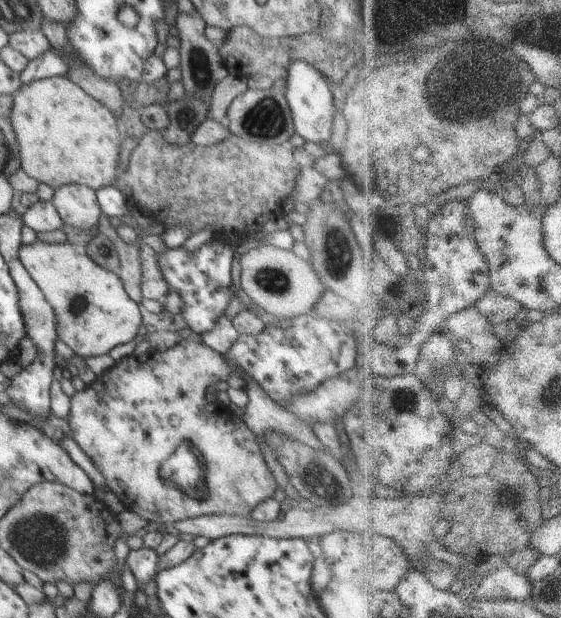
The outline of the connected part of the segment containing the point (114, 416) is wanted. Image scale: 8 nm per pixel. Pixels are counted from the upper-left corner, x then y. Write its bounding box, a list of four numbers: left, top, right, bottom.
[66,339,277,530]

